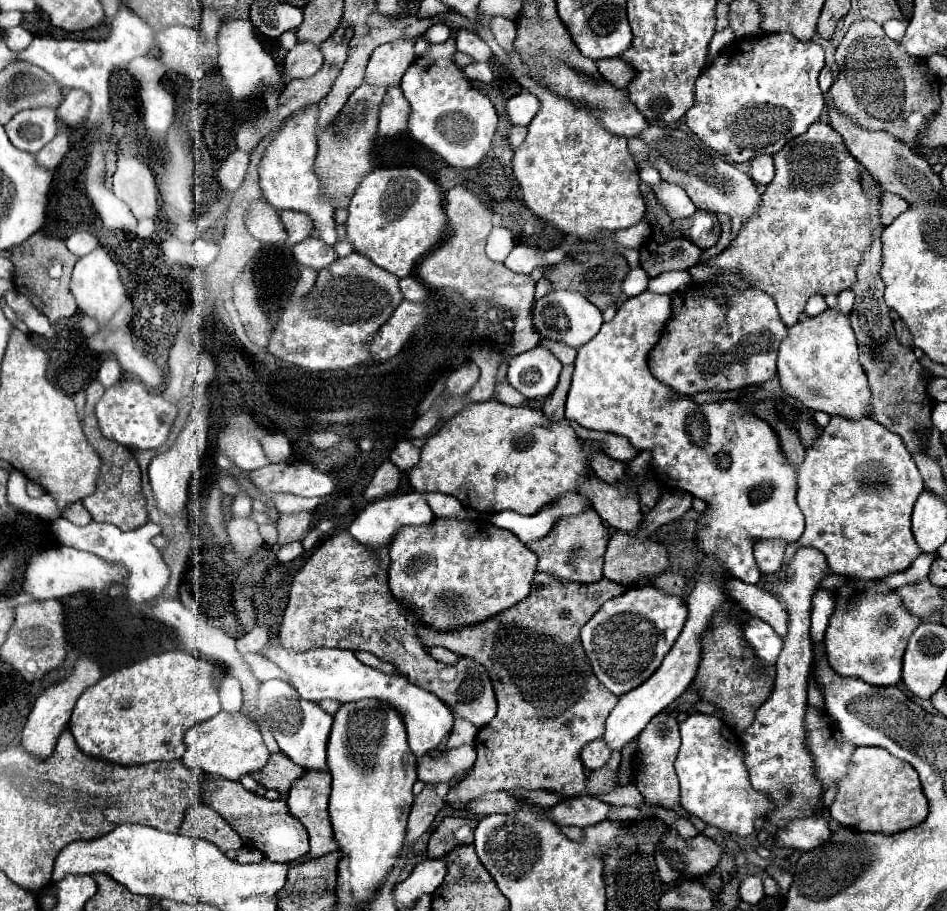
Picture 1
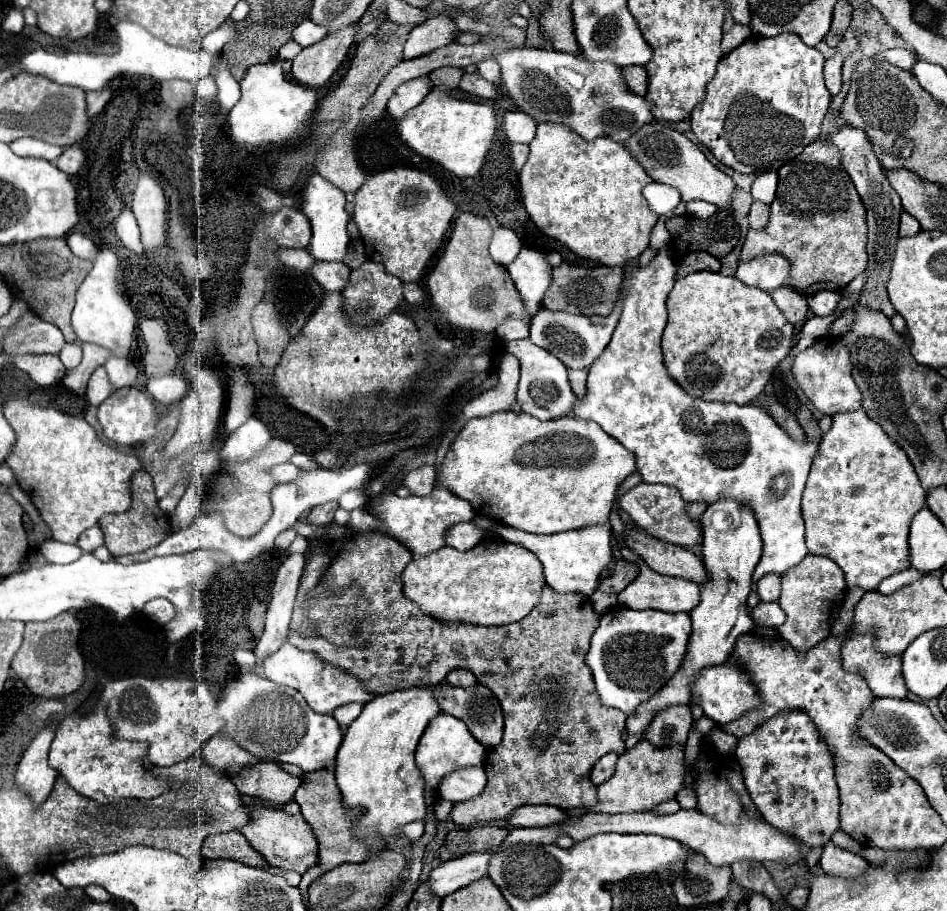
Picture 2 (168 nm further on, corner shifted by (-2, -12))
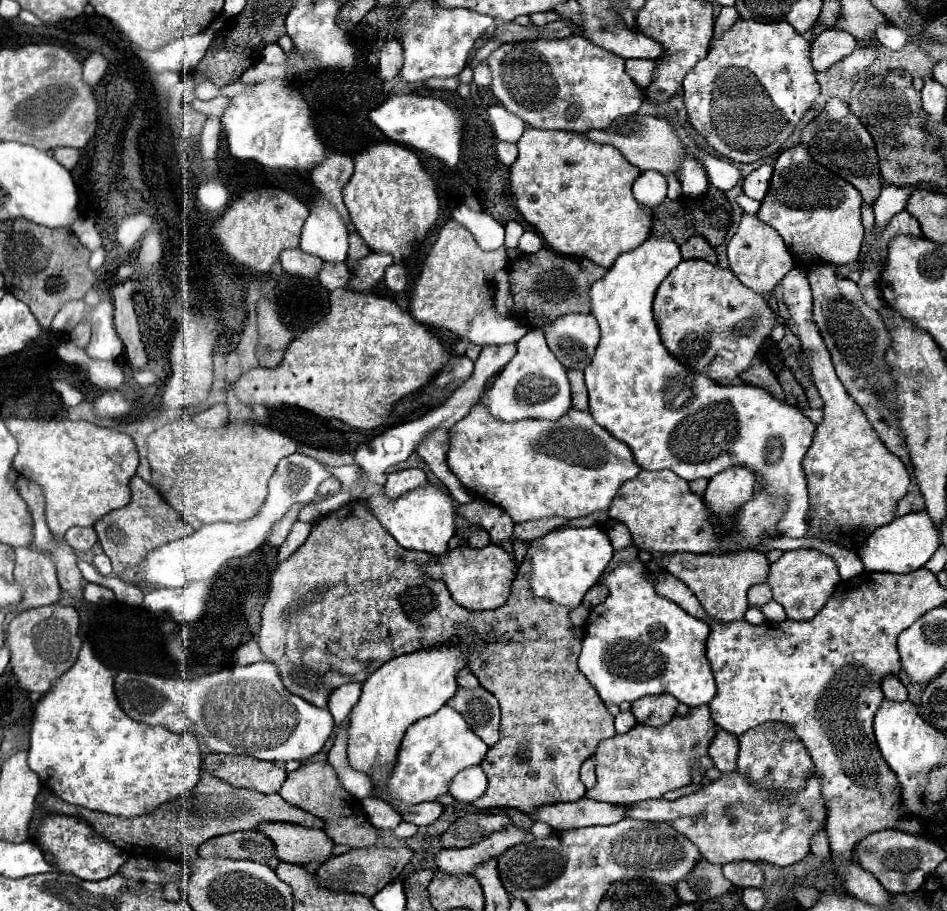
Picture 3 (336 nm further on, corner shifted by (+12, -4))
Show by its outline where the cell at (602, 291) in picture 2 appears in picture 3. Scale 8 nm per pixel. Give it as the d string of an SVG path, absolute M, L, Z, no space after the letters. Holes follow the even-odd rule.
M541 249L533 255L521 255L509 269L509 287L515 301L515 319L525 325L533 325L537 317L557 319L565 313L589 313L589 287L601 279L607 269L595 265L589 259L571 259L551 249Z

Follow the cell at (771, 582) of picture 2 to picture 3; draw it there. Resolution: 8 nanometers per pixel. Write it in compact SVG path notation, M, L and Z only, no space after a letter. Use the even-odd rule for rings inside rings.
M767 583L753 585L753 587L749 589L747 597L749 597L749 603L751 603L751 605L759 607L759 605L763 605L763 603L767 603L767 601L771 599L771 587L769 587Z

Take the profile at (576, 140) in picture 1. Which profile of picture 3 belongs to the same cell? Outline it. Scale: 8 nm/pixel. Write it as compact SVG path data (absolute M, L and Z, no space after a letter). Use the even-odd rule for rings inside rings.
M527 127L521 135L521 139L517 141L517 147L519 147L519 157L517 161L511 165L511 193L515 195L517 199L517 209L519 213L525 217L527 223L531 223L533 227L537 227L537 231L543 235L543 239L547 241L547 245L553 249L553 251L559 251L563 255L577 255L577 257L585 257L585 259L591 259L593 263L609 269L613 265L613 261L621 255L621 253L627 253L627 251L633 251L635 247L639 247L649 235L651 235L651 215L645 213L645 209L633 199L633 193L631 193L631 185L633 181L639 177L639 169L635 165L631 165L621 153L619 149L613 149L611 145L603 145L603 143L595 143L595 141L589 141L585 135L581 133L573 133L573 131L541 131L541 129L533 129L533 127Z

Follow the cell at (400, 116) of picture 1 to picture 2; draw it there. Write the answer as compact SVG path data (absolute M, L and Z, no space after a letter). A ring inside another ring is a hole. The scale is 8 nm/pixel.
M429 77L411 79L411 81L399 85L397 91L391 95L391 99L389 99L389 103L387 103L389 115L391 115L395 121L399 121L409 109L417 107L429 91L431 91L431 81L429 81Z

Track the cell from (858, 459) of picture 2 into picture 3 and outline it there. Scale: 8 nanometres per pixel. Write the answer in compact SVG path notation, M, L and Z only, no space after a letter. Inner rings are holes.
M791 269L781 281L781 295L783 295L783 303L785 303L787 311L791 313L793 323L797 325L797 337L801 341L801 347L811 351L813 377L815 377L819 395L823 399L823 421L817 425L817 435L813 437L813 443L803 459L803 471L805 471L807 491L809 491L809 501L811 501L811 505L809 505L809 535L805 535L805 537L829 541L829 543L835 543L835 545L847 547L847 549L857 549L859 537L867 537L877 527L883 527L895 519L897 501L907 493L907 487L909 487L909 473L907 473L903 461L897 455L893 455L885 447L885 443L881 443L881 439L873 431L873 427L871 427L869 419L865 417L865 413L861 411L861 407L849 397L849 393L845 391L841 381L837 379L829 351L813 323L813 317L811 317L811 311L813 311L811 289L809 289L805 271Z

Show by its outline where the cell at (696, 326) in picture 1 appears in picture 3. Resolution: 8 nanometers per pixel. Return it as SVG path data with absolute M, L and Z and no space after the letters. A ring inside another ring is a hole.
M701 259L681 261L671 271L671 275L657 289L653 313L665 349L669 349L669 353L691 371L709 375L709 379L721 385L739 383L741 373L745 373L753 365L757 351L777 323L777 315L773 313L763 295L757 295L755 291L745 287L729 269L721 269L719 265L711 265Z

